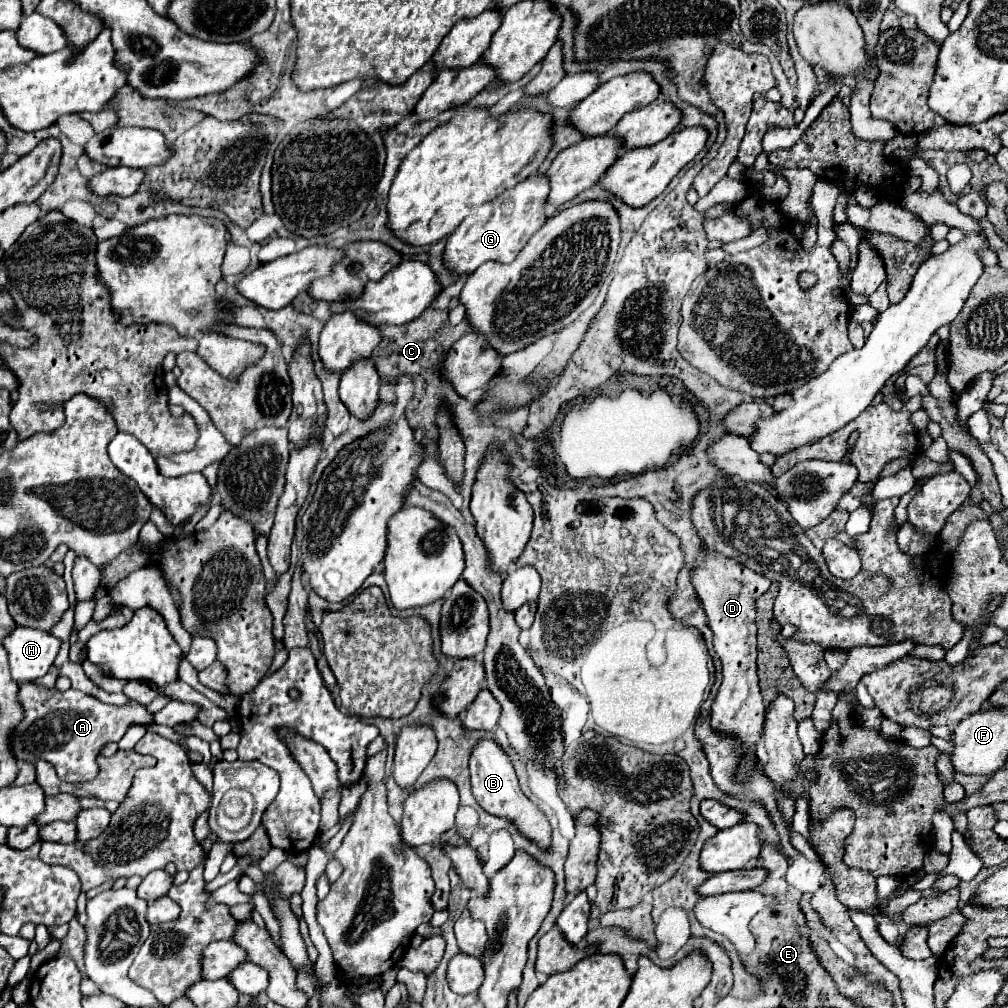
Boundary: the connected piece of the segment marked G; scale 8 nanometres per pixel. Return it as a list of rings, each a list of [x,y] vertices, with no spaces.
[[[534,174],[516,184],[514,188],[504,190],[500,196],[496,196],[496,200],[476,206],[472,214],[464,218],[464,222],[450,234],[446,242],[444,260],[448,268],[456,274],[472,274],[472,270],[476,270],[486,260],[512,262],[516,254],[524,248],[524,244],[546,224],[548,194],[550,180],[544,174]]]

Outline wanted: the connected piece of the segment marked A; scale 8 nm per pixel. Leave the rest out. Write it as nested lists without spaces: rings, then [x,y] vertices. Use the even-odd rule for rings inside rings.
[[[36,684],[20,686],[20,702],[26,710],[26,718],[16,728],[14,752],[18,760],[36,762],[40,758],[54,764],[58,776],[66,782],[88,782],[98,776],[96,754],[106,742],[118,742],[132,722],[154,722],[154,714],[138,702],[128,706],[104,704],[78,690],[58,692],[56,688],[46,690]]]

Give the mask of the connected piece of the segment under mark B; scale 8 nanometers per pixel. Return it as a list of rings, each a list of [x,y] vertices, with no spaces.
[[[482,738],[476,742],[476,746],[472,748],[472,754],[470,754],[470,776],[472,776],[472,794],[474,794],[476,802],[488,814],[510,818],[524,836],[536,840],[542,848],[548,848],[550,824],[548,824],[546,816],[520,790],[514,766],[498,742],[494,742],[490,738]]]

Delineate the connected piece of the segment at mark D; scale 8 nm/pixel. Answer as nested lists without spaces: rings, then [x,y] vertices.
[[[704,550],[698,568],[692,574],[692,584],[702,600],[708,626],[714,632],[714,650],[722,660],[722,686],[712,706],[712,726],[720,732],[738,734],[754,752],[760,740],[766,708],[756,672],[756,600],[770,588],[770,582],[742,564],[736,564],[736,560]]]

